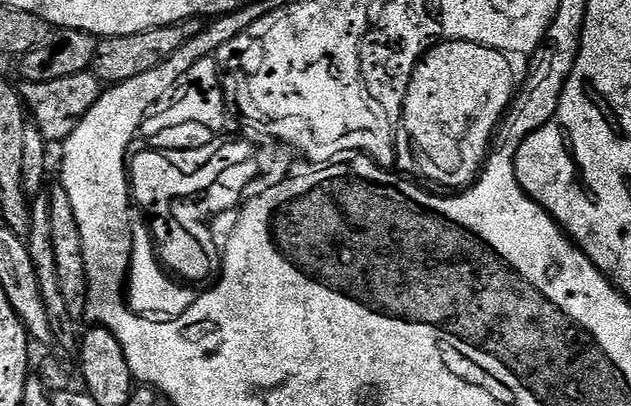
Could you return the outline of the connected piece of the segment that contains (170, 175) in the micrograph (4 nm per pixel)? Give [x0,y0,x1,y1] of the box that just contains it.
[132,144,242,212]

